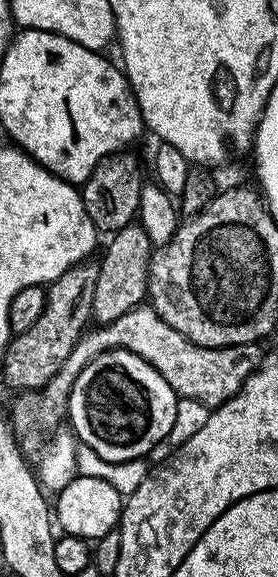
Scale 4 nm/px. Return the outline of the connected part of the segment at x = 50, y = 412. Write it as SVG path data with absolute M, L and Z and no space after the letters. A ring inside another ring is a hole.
M141 306L122 314L122 318L114 318L114 322L102 324L85 331L84 335L74 346L70 358L52 378L48 384L44 385L42 395L44 395L44 424L48 428L55 429L59 420L65 419L68 411L68 399L70 390L78 378L78 374L98 354L109 352L115 348L130 350L138 354L170 386L175 390L177 397L185 400L200 400L203 404L215 406L225 404L250 378L250 374L260 367L262 359L261 345L255 344L235 344L232 348L203 348L194 342L190 342L178 330L166 326L162 318L150 306Z

